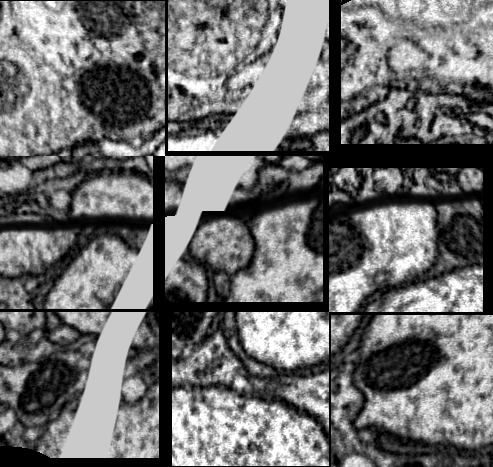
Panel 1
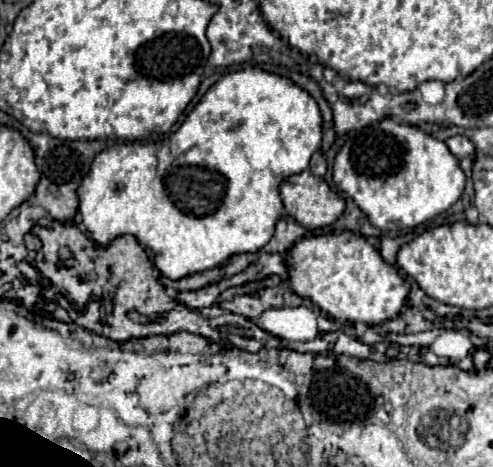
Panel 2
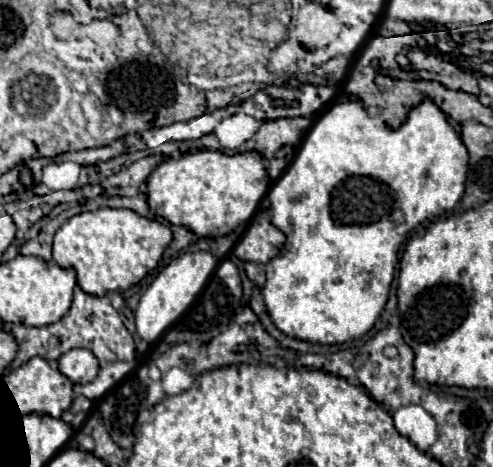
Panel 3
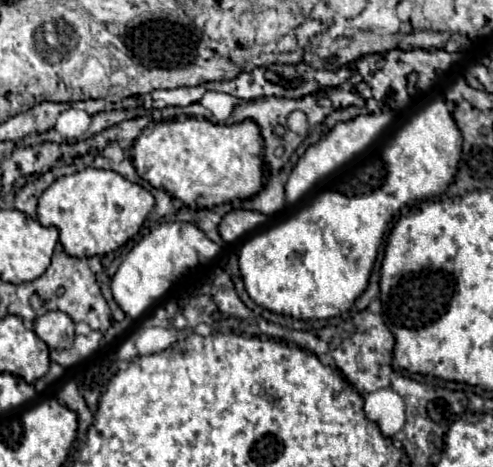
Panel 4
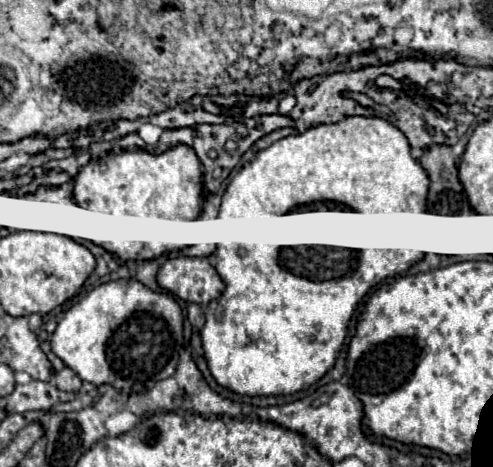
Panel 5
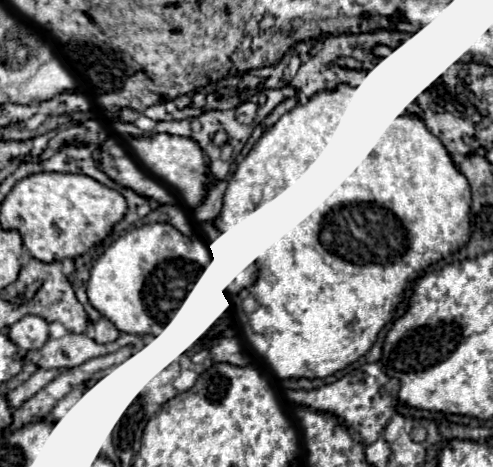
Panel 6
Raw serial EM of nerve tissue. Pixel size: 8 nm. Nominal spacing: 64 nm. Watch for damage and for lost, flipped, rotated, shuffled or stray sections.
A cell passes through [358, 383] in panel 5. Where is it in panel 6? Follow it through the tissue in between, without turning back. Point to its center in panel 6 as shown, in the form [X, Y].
[481, 331]

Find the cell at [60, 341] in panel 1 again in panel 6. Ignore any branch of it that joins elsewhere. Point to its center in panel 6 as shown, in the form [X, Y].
[105, 333]

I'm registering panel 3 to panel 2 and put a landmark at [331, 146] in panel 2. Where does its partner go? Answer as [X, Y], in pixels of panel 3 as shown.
[250, 298]

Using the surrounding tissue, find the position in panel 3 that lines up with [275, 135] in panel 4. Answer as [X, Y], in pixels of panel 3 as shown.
[281, 150]

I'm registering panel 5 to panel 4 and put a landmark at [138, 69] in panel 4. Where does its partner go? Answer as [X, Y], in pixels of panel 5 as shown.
[75, 110]

